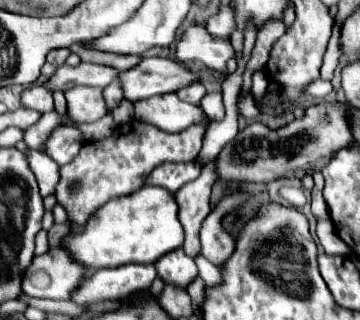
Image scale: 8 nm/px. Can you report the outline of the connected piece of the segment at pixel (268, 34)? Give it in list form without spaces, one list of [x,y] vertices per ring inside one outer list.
[[[269,19],[261,25],[259,29],[259,35],[257,35],[257,43],[255,43],[255,49],[251,53],[251,59],[247,61],[245,65],[245,71],[243,71],[243,87],[249,91],[251,89],[251,75],[253,71],[259,71],[263,69],[263,63],[269,59],[269,51],[273,47],[273,43],[285,33],[285,25],[283,21],[279,19]]]

